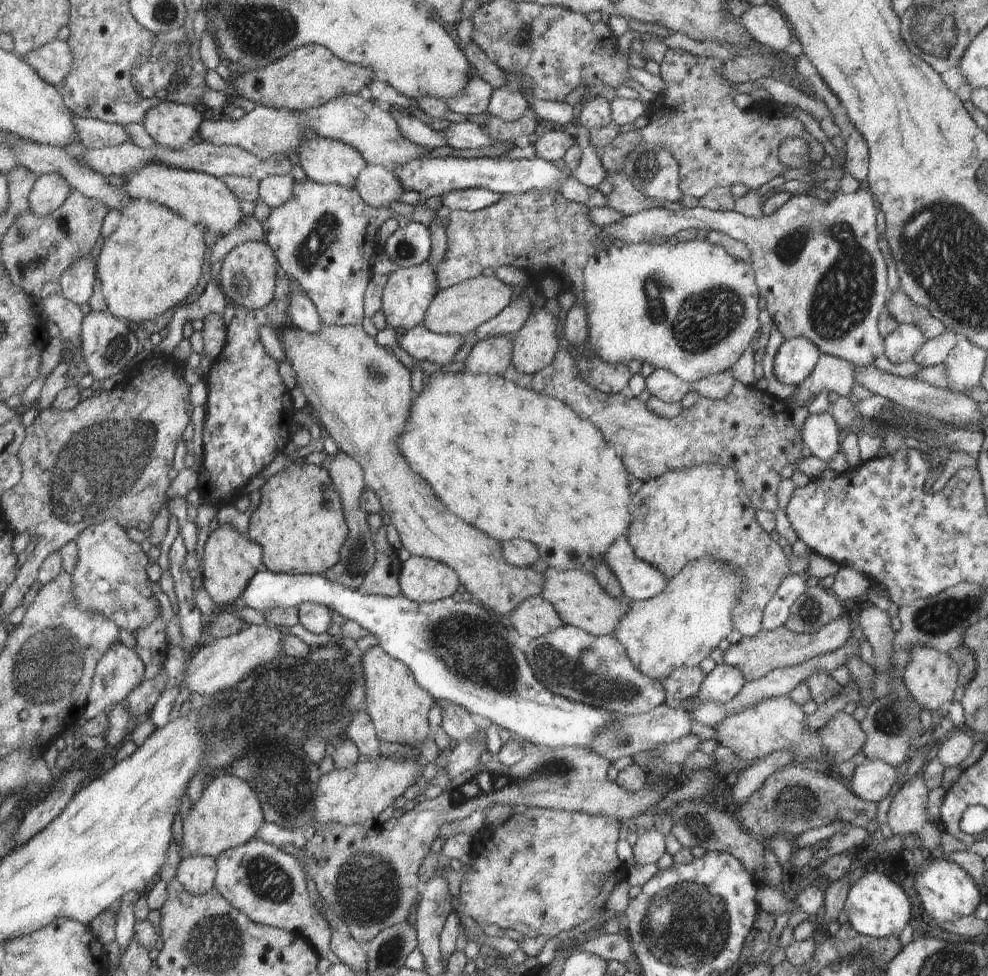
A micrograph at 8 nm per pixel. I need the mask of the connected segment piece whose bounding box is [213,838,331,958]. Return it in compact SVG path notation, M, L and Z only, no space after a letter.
M252 838L242 846L220 853L214 860L216 861L216 874L213 886L234 908L258 924L298 933L309 942L319 958L327 958L331 951L331 928L328 921L311 903L306 878L304 878L304 872L296 858L284 851L281 846Z

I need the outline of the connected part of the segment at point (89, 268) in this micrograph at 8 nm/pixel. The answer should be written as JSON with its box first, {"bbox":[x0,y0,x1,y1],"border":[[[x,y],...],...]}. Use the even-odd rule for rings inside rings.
{"bbox":[58,252,95,304],"border":[[[91,252],[87,257],[77,260],[70,265],[59,278],[58,283],[62,287],[63,295],[74,304],[86,304],[92,296],[94,286],[95,264],[92,261]]]}

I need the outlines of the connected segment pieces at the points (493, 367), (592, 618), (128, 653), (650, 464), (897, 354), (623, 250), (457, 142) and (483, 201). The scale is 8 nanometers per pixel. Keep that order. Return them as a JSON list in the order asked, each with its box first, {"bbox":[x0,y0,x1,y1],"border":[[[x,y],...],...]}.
[{"bbox":[463,335,513,375],"border":[[[508,335],[486,337],[470,350],[463,371],[473,375],[503,375],[511,363],[513,340]]]},{"bbox":[540,568,632,637],"border":[[[548,568],[543,574],[545,583],[540,595],[545,598],[560,615],[564,625],[572,625],[595,637],[613,636],[617,622],[629,611],[632,600],[615,599],[605,593],[592,573],[572,569],[560,571]]]},{"bbox":[82,642,145,720],"border":[[[122,642],[112,645],[97,662],[92,679],[91,691],[89,692],[88,702],[86,703],[86,708],[84,708],[82,717],[90,720],[100,711],[104,711],[106,706],[121,703],[144,678],[145,666],[142,659],[136,654],[136,651]]]},{"bbox":[528,343,804,545],"border":[[[562,343],[556,351],[552,364],[534,373],[532,386],[528,388],[561,400],[564,404],[568,404],[580,418],[590,420],[602,432],[606,442],[612,444],[626,466],[626,470],[643,483],[670,471],[692,468],[701,464],[714,463],[735,468],[741,476],[754,510],[771,512],[776,518],[776,531],[789,544],[792,545],[798,540],[799,536],[794,532],[787,514],[779,507],[777,490],[778,483],[783,479],[780,470],[787,464],[795,467],[796,463],[804,458],[802,456],[803,438],[792,421],[792,408],[766,390],[761,391],[752,384],[744,385],[736,381],[726,397],[716,400],[700,397],[695,404],[684,409],[678,416],[666,418],[651,411],[638,397],[632,397],[628,393],[606,394],[588,386],[579,377],[578,369],[573,363],[571,354],[566,350],[565,343]]]},{"bbox":[883,324,926,365],"border":[[[899,324],[899,327],[885,336],[883,341],[885,356],[895,365],[912,362],[926,342],[924,333],[911,324]]]},{"bbox":[582,239,761,385],"border":[[[694,239],[690,242],[665,241],[661,244],[650,244],[646,241],[639,243],[614,243],[612,246],[608,245],[595,252],[595,255],[592,255],[587,260],[583,270],[582,305],[587,314],[587,323],[589,326],[589,337],[587,340],[595,354],[602,361],[610,364],[627,364],[630,360],[646,362],[646,364],[652,364],[655,369],[664,369],[673,372],[678,378],[681,378],[685,383],[689,383],[690,385],[697,383],[700,379],[731,369],[740,356],[744,354],[744,350],[749,347],[754,334],[761,328],[758,321],[758,314],[761,311],[758,307],[759,296],[753,266],[728,254],[719,244],[704,239]]]},{"bbox":[441,121,500,150],"border":[[[468,121],[449,123],[441,133],[447,144],[456,149],[470,150],[500,143],[493,141],[482,126]]]},{"bbox":[441,188,505,211],"border":[[[485,188],[452,191],[441,195],[444,205],[452,211],[479,211],[497,203],[505,194]]]}]

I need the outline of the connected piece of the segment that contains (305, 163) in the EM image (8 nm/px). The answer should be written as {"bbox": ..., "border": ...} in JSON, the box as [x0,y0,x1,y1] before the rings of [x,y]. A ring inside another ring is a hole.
{"bbox":[297,131,367,189],"border":[[[308,131],[297,148],[301,167],[308,178],[322,184],[339,184],[349,189],[355,188],[356,177],[367,165],[360,152],[349,144],[333,138],[321,137],[314,131]]]}

